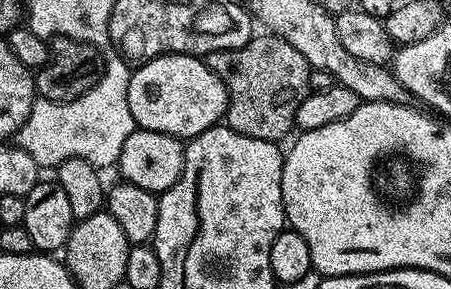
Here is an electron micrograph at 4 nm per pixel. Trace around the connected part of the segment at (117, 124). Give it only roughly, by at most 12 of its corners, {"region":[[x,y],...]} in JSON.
{"region":[[104,61],[87,94],[34,99],[17,147],[42,170],[112,169],[137,128],[130,65]]}

